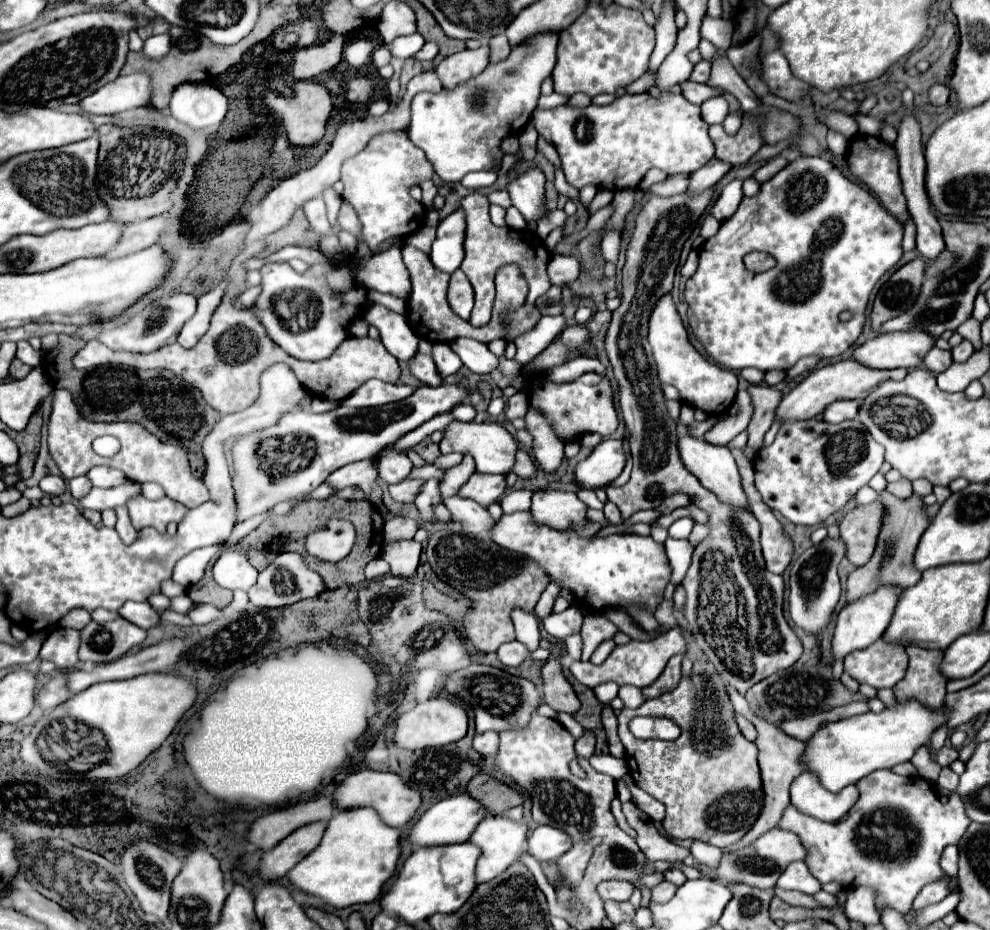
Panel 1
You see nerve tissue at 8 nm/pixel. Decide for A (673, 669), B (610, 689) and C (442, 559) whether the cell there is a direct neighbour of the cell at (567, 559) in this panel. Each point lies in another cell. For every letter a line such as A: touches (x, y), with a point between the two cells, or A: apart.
A: apart
B: apart
C: touches (522, 555)

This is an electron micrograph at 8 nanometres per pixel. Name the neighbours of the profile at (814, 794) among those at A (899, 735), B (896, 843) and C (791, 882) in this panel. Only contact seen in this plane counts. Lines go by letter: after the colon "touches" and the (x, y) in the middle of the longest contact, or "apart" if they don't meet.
A: touches (825, 787)
B: touches (827, 821)
C: apart

